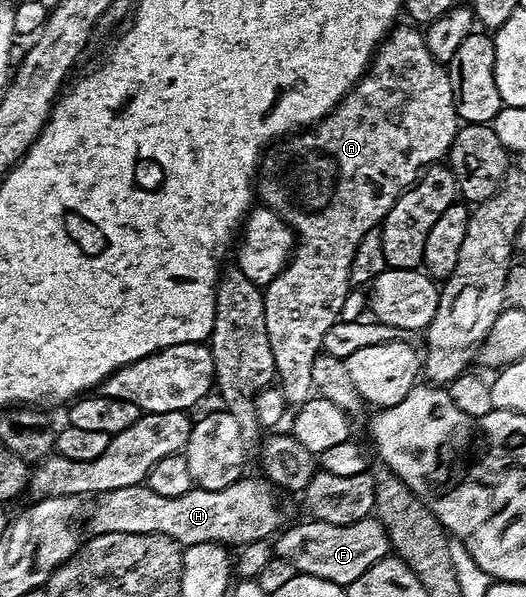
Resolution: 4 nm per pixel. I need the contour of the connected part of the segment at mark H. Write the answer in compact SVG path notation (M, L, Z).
M241 478L233 482L233 486L225 486L225 490L205 490L194 486L177 498L165 498L161 494L153 494L146 483L137 486L125 486L125 490L109 490L98 497L99 505L90 509L91 532L101 534L161 534L168 536L180 546L213 542L224 546L242 546L249 542L257 542L274 537L284 523L283 512L279 509L276 489L266 479L247 480Z

